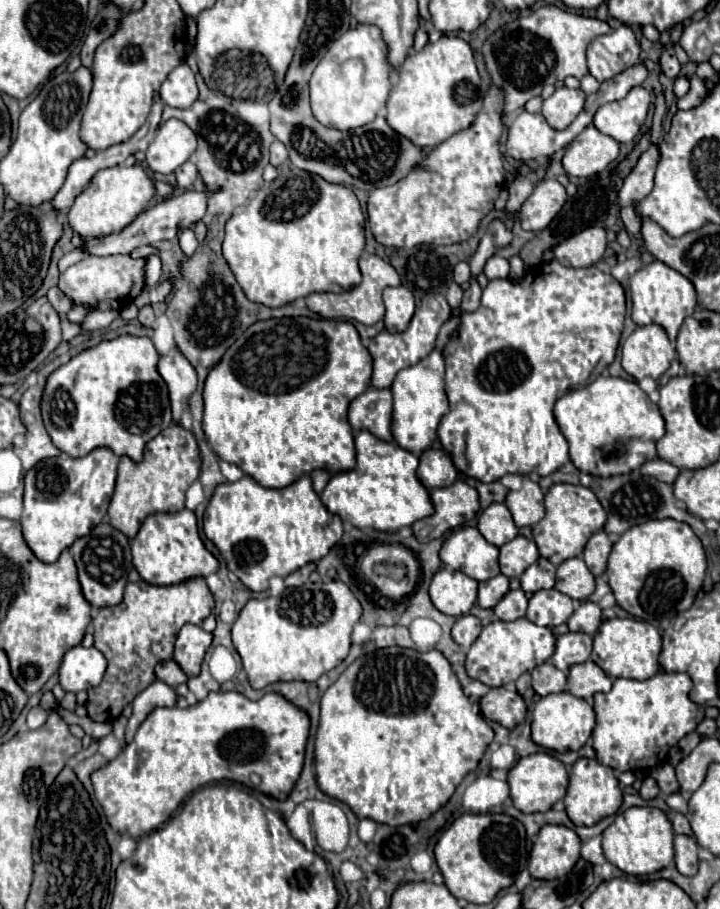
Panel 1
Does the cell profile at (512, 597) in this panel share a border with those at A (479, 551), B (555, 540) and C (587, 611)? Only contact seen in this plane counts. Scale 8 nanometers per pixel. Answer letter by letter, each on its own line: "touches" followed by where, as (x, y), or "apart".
A: apart
B: apart
C: apart

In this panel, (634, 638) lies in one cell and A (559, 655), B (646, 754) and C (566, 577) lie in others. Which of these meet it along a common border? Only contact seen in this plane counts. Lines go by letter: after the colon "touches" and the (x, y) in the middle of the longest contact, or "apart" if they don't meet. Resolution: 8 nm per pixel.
A: touches (592, 646)
B: touches (638, 679)
C: apart

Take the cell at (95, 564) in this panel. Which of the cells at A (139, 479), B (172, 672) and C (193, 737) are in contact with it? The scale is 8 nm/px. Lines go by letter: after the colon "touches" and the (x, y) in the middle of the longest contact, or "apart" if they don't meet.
A: touches (117, 528)
B: apart
C: apart

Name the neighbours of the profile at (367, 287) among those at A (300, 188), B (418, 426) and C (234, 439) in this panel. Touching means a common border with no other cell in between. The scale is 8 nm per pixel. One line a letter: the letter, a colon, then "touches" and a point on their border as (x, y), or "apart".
A: touches (347, 289)
B: apart
C: touches (334, 319)

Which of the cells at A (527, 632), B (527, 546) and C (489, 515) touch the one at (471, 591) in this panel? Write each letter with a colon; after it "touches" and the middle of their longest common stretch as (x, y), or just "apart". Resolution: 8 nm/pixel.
A: apart
B: apart
C: apart

